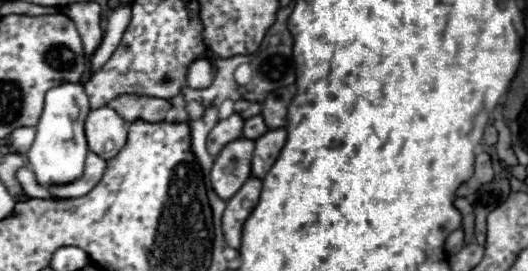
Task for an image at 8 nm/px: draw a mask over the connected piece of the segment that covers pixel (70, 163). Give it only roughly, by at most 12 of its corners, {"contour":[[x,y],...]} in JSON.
{"contour":[[81,83],[49,89],[27,153],[35,181],[67,185],[89,153]]}

